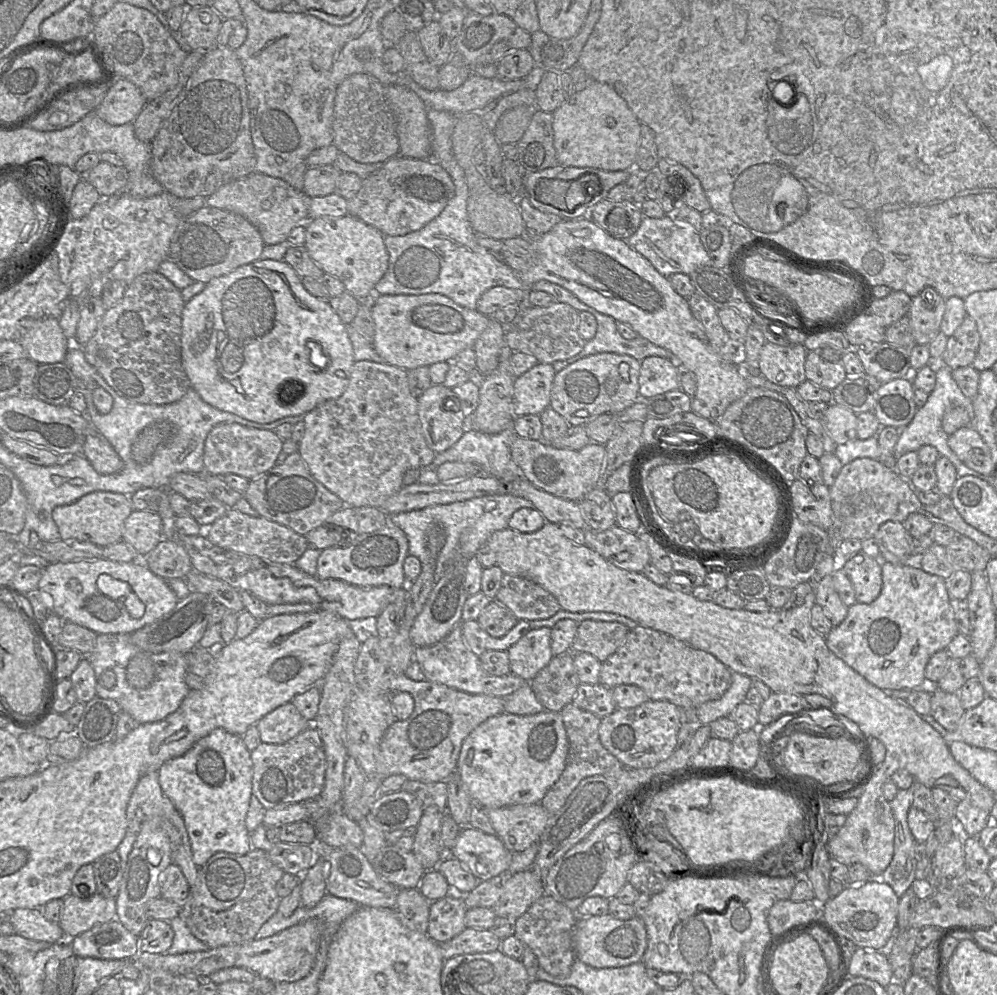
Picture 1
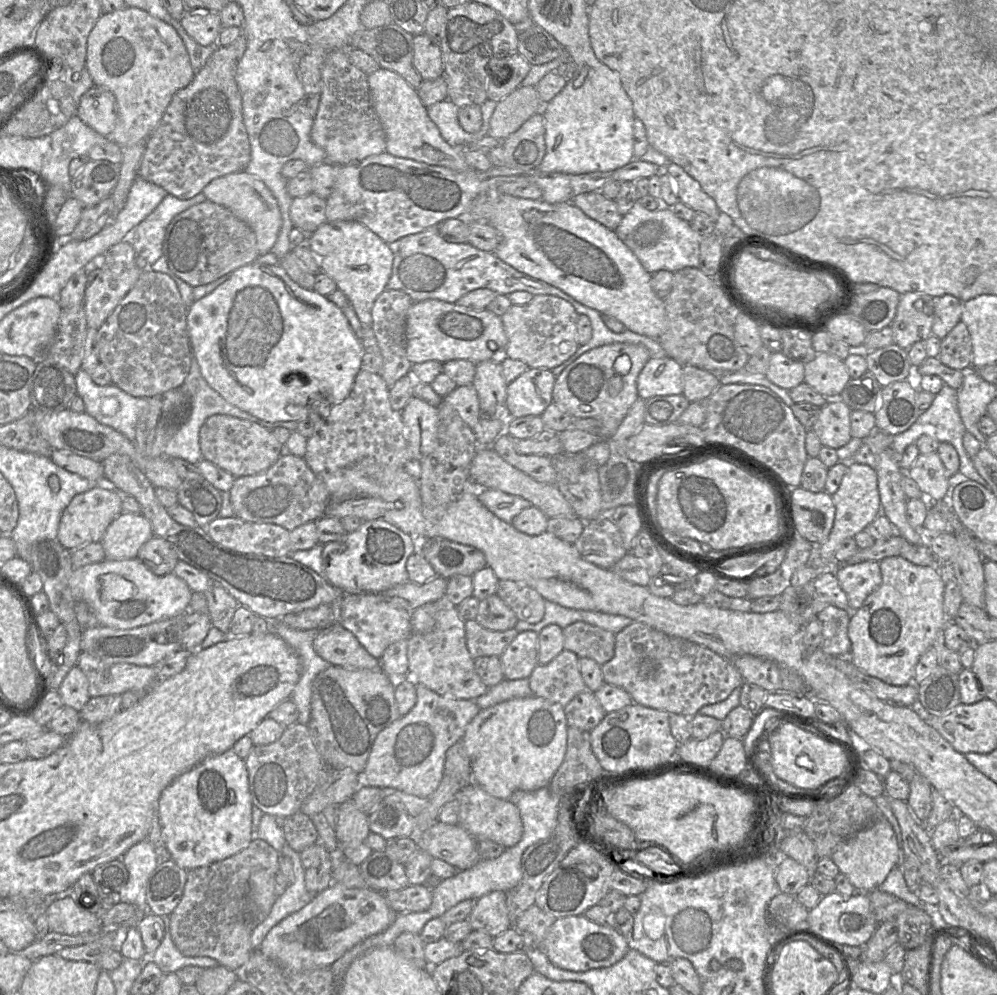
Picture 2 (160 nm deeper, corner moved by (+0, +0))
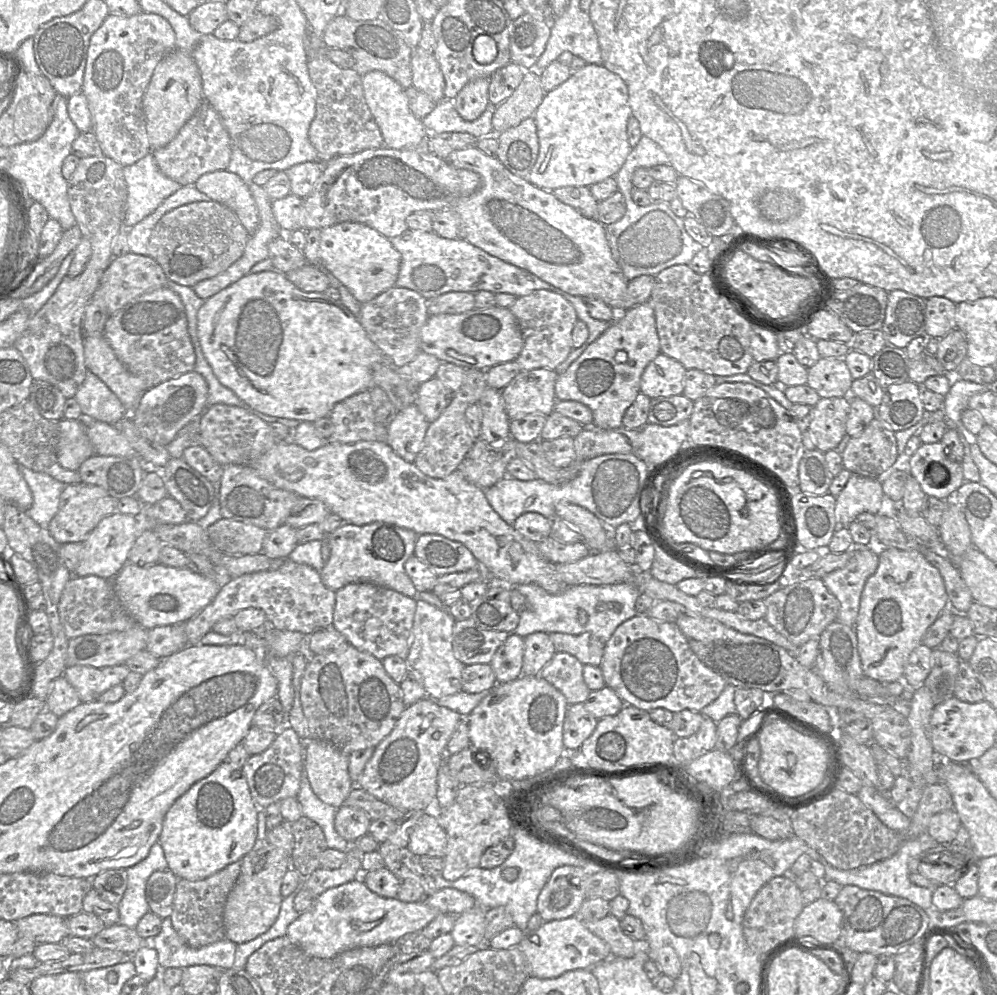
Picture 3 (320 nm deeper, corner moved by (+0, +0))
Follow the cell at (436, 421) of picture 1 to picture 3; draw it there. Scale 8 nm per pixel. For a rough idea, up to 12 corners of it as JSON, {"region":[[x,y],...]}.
{"region":[[415,404],[397,412],[386,443],[414,462],[429,422]]}

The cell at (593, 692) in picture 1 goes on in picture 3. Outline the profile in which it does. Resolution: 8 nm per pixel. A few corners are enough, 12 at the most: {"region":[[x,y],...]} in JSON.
{"region":[[583,703],[569,705],[563,745],[577,751],[595,730],[598,719]]}

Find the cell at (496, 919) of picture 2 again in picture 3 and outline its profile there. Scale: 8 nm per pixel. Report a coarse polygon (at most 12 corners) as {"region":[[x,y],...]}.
{"region":[[485,911],[457,915],[450,932],[455,945],[482,947]]}

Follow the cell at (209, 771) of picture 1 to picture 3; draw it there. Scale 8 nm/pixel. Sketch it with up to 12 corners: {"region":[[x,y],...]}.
{"region":[[227,760],[165,814],[179,879],[202,880],[255,846],[257,807]]}

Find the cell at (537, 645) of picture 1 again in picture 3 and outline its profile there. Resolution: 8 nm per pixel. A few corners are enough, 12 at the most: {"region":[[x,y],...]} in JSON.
{"region":[[510,633],[490,662],[497,683],[522,675],[524,638]]}

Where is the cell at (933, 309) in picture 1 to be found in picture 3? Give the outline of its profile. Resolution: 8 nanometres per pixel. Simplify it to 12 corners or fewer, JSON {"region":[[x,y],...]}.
{"region":[[888,292],[881,328],[905,349],[925,335],[926,300]]}

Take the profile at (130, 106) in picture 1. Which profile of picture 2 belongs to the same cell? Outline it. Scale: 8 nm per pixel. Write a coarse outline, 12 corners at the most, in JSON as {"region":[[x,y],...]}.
{"region":[[93,86],[77,116],[102,136],[116,124],[113,93]]}

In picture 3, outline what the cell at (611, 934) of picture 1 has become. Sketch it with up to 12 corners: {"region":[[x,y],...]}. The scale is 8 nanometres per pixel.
{"region":[[578,916],[525,931],[529,975],[556,978],[612,957]]}

